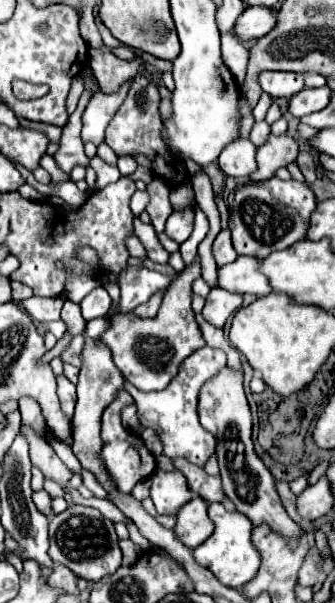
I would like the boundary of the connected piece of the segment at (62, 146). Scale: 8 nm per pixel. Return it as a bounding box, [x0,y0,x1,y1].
[53,71,95,175]

